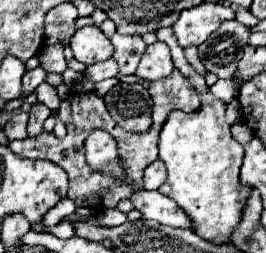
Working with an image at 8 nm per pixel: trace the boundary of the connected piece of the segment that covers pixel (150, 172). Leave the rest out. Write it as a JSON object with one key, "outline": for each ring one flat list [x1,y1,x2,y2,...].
{"outline":[[161,160,153,162,153,164,145,170,145,176,143,176,145,190,159,190,159,186,165,182,165,178,167,178,165,164,163,164]]}

